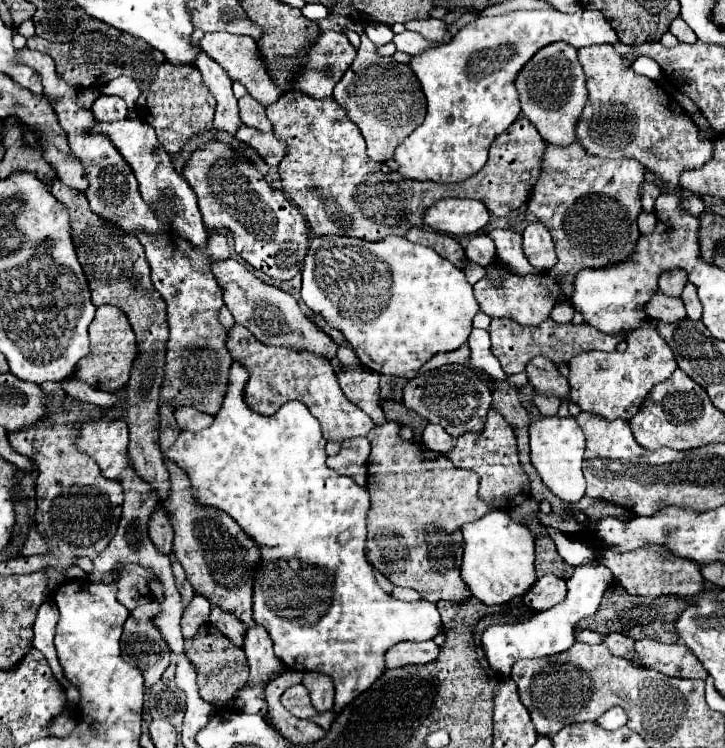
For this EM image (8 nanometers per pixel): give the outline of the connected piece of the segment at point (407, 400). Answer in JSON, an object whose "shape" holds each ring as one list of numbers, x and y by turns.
{"shape":[[449,364,431,374,417,376,403,388,403,404,415,410,419,416,433,424,443,426,451,436,461,436,463,432,481,432,487,412,491,408,491,388,481,380,471,366]]}

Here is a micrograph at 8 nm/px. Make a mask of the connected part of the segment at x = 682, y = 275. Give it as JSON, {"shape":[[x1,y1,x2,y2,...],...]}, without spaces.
{"shape":[[667,270,659,276,659,290,667,296,681,296,681,290,687,282,687,272,683,270]]}

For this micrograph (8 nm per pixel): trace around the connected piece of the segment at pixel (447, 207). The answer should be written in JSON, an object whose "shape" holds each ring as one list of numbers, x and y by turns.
{"shape":[[443,198,437,200,427,214,423,214,423,224,444,234,475,234,489,222,489,210,467,198]]}

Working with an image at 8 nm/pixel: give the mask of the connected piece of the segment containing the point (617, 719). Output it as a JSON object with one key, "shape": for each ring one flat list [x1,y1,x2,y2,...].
{"shape":[[613,706,613,708,609,708,603,716,599,716,599,726,601,728,605,728,605,730,617,730,617,728,621,728,623,724,627,724,627,712,623,710,623,708,619,708,619,706]]}

